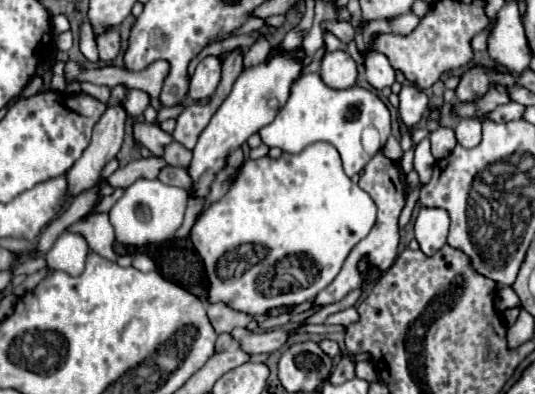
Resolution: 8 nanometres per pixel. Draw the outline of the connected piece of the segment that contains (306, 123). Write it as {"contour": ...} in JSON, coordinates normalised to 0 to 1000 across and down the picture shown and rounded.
{"contour":[[[572,185],[546,216],[542,251],[523,277],[516,302],[505,317],[490,322],[482,338],[493,368],[520,373],[535,388],[561,388],[583,363],[609,358],[632,378],[647,444],[662,449],[695,404],[677,373],[677,332],[684,322],[699,322],[710,338],[714,363],[721,363],[721,353],[729,348],[729,282],[707,251],[707,241],[677,221],[628,231],[617,226],[594,185]]]}

